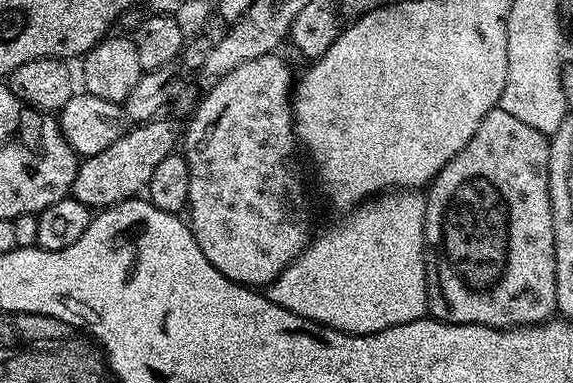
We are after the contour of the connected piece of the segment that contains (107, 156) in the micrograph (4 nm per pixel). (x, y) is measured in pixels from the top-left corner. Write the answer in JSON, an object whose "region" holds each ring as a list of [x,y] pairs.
{"region":[[[165,117],[154,118],[151,122],[124,130],[123,136],[113,141],[109,149],[88,155],[80,162],[69,192],[70,198],[92,209],[111,207],[114,203],[136,198],[146,188],[149,177],[153,177],[153,169],[157,169],[157,165],[161,165],[161,161],[165,161],[165,157],[176,150],[175,142],[178,139],[180,142],[180,128],[178,131],[174,121]]]}

